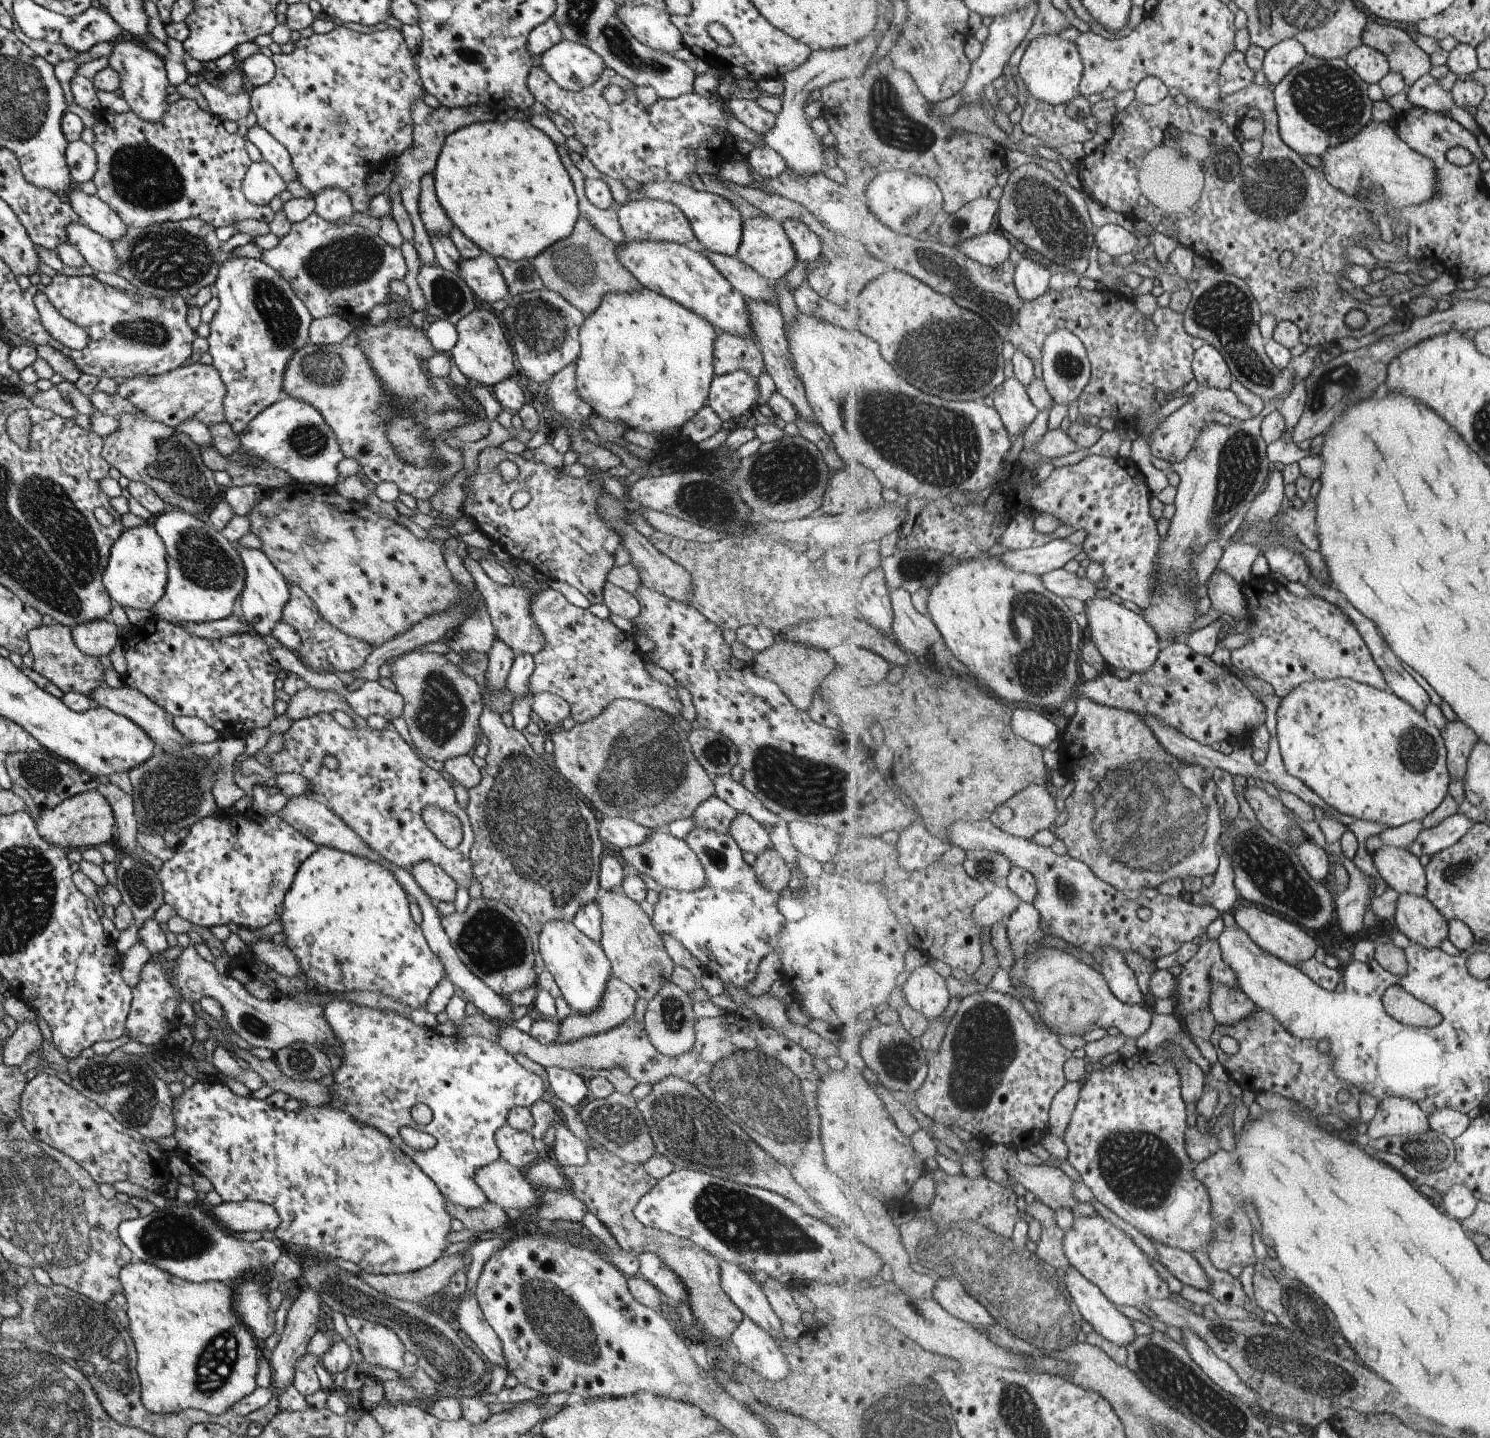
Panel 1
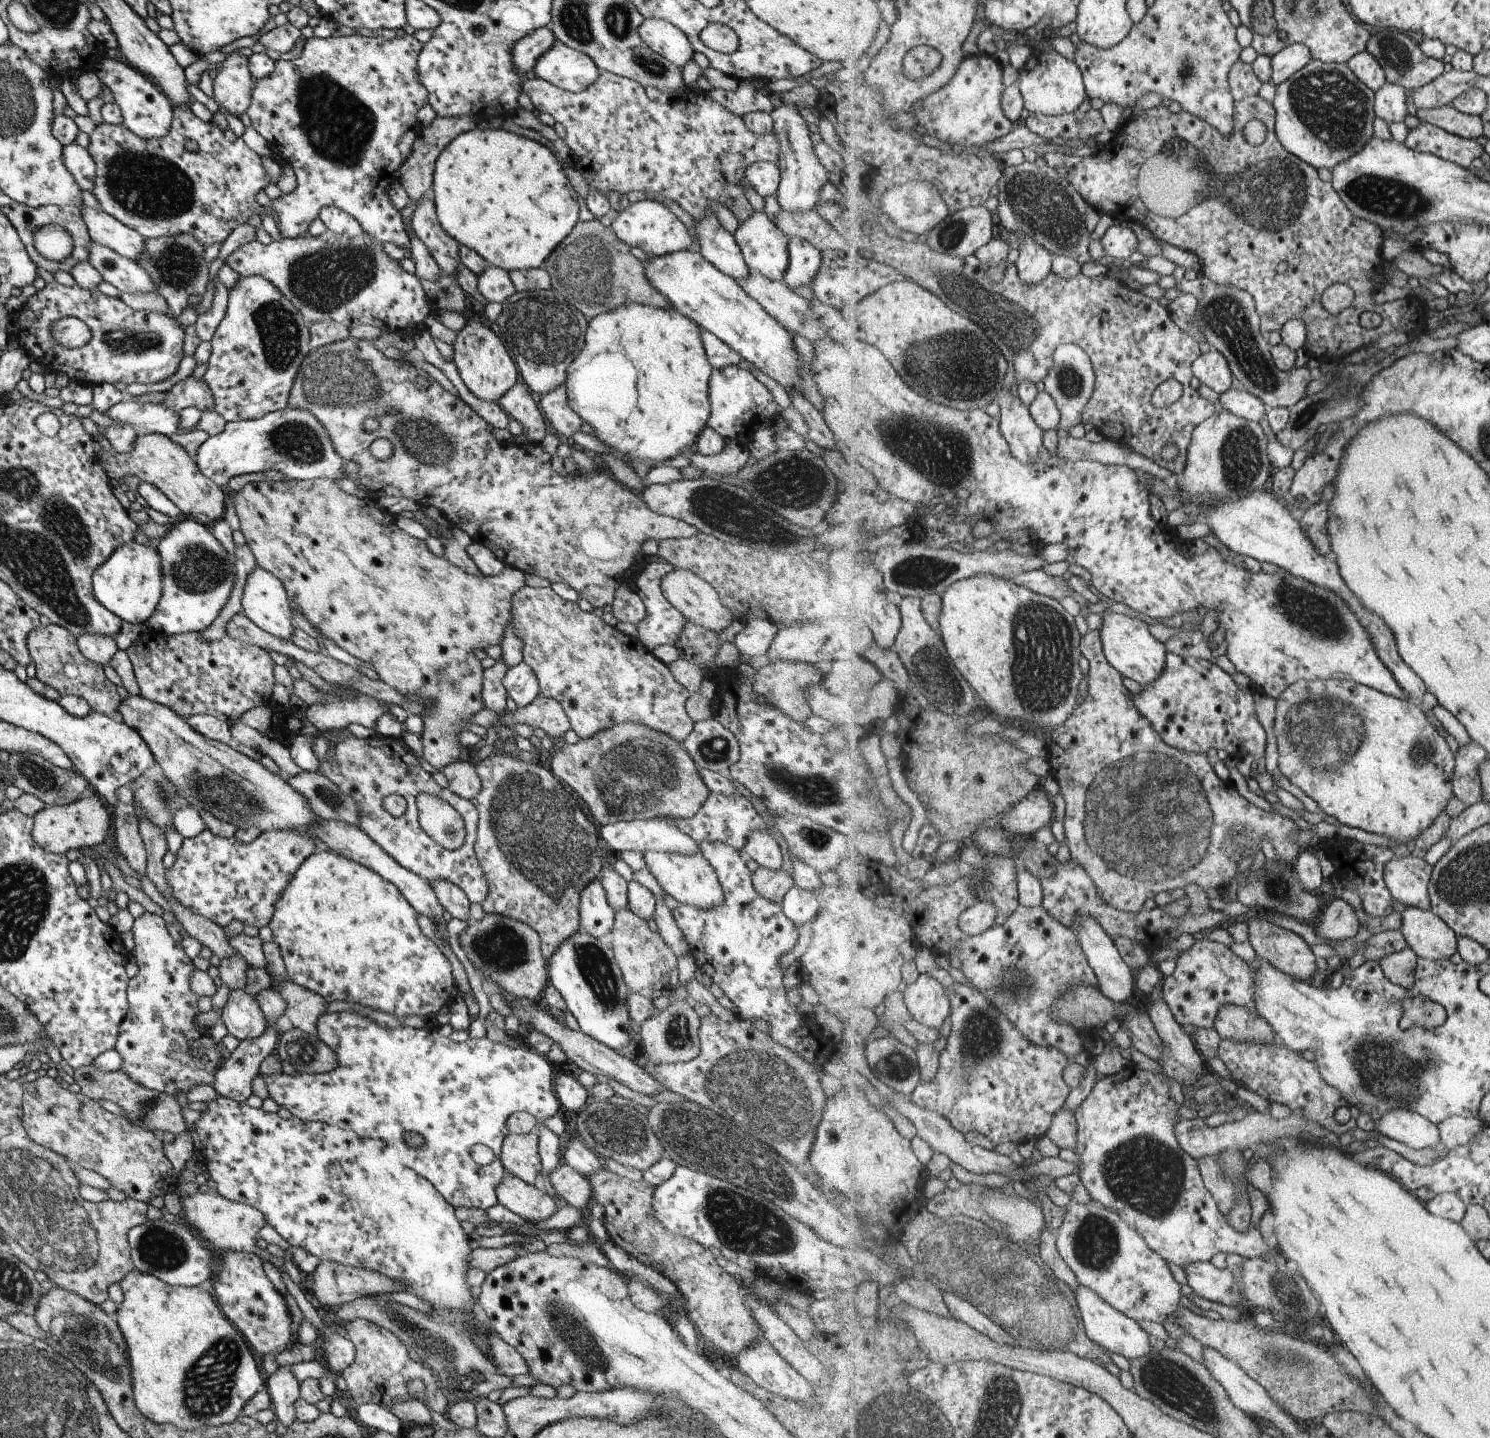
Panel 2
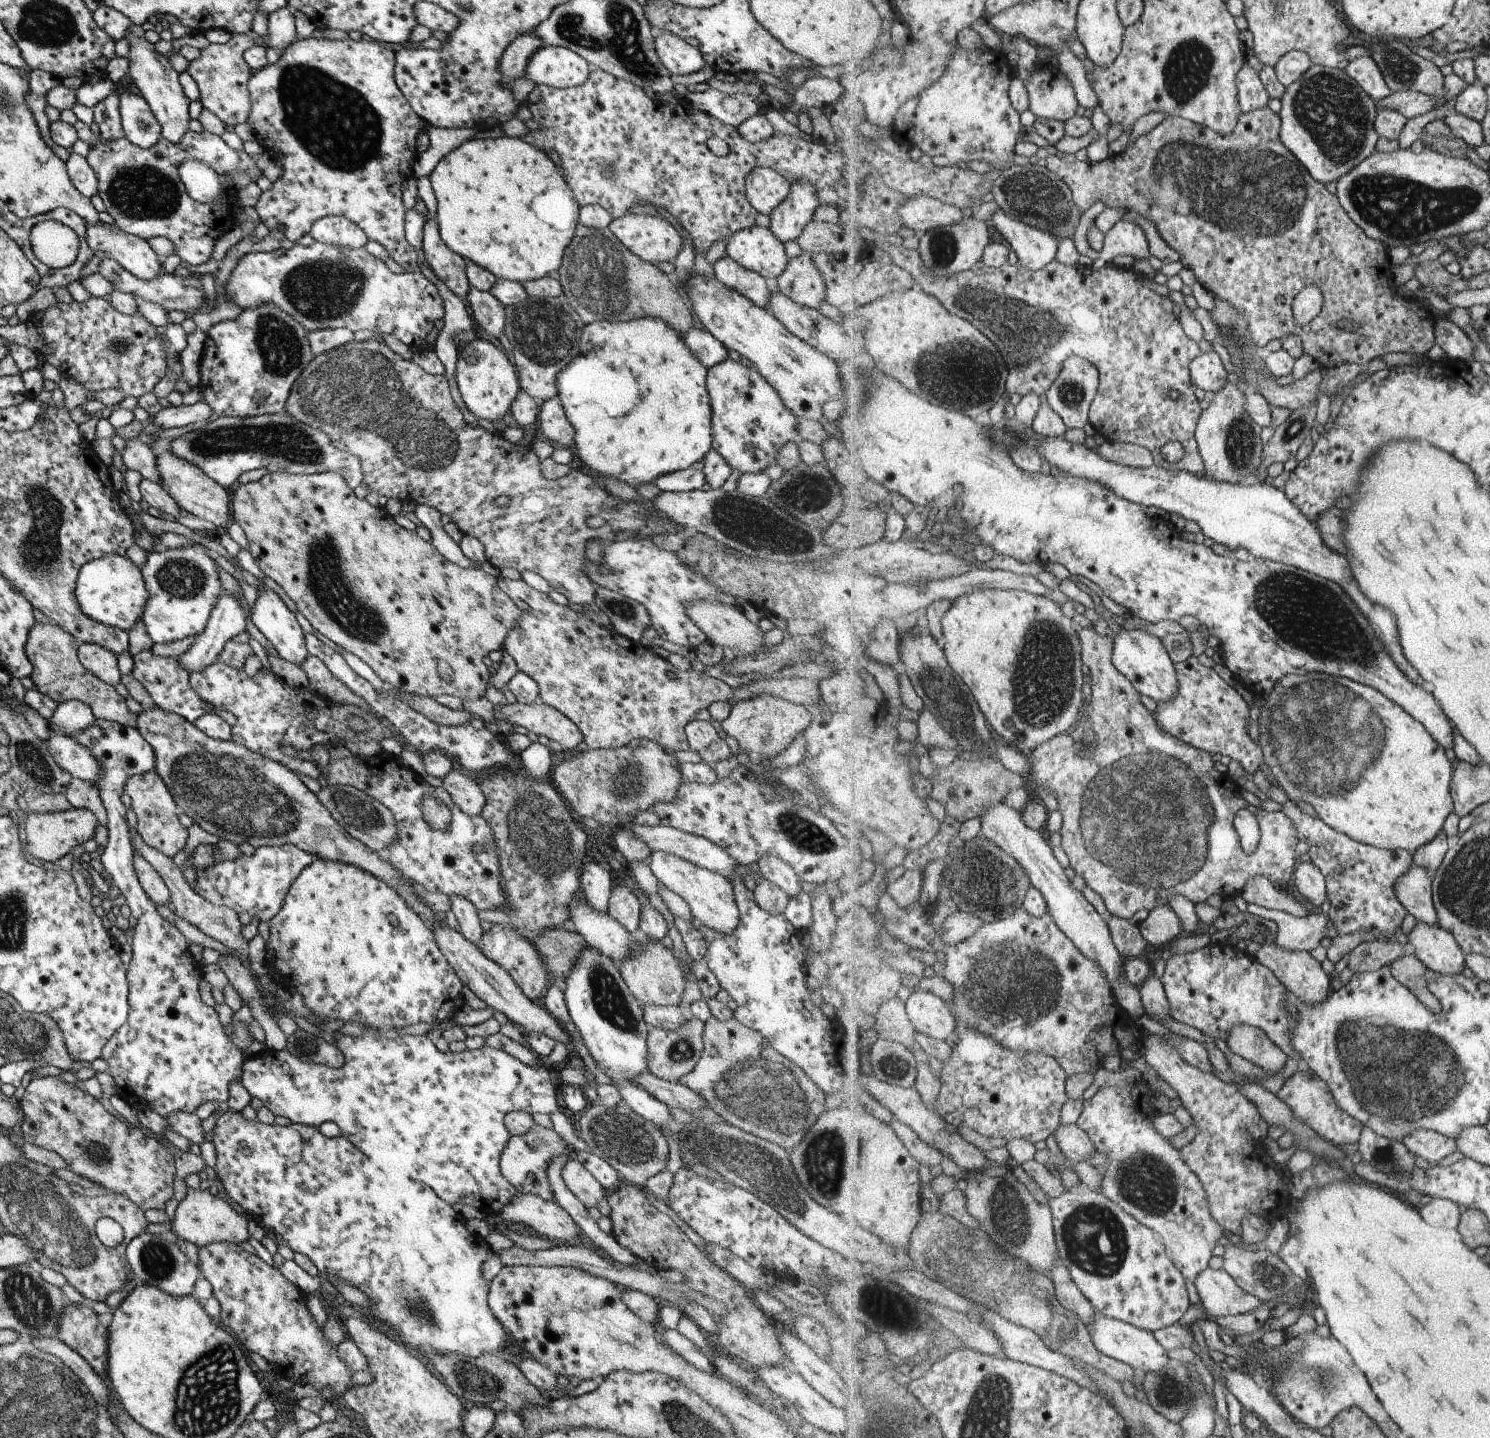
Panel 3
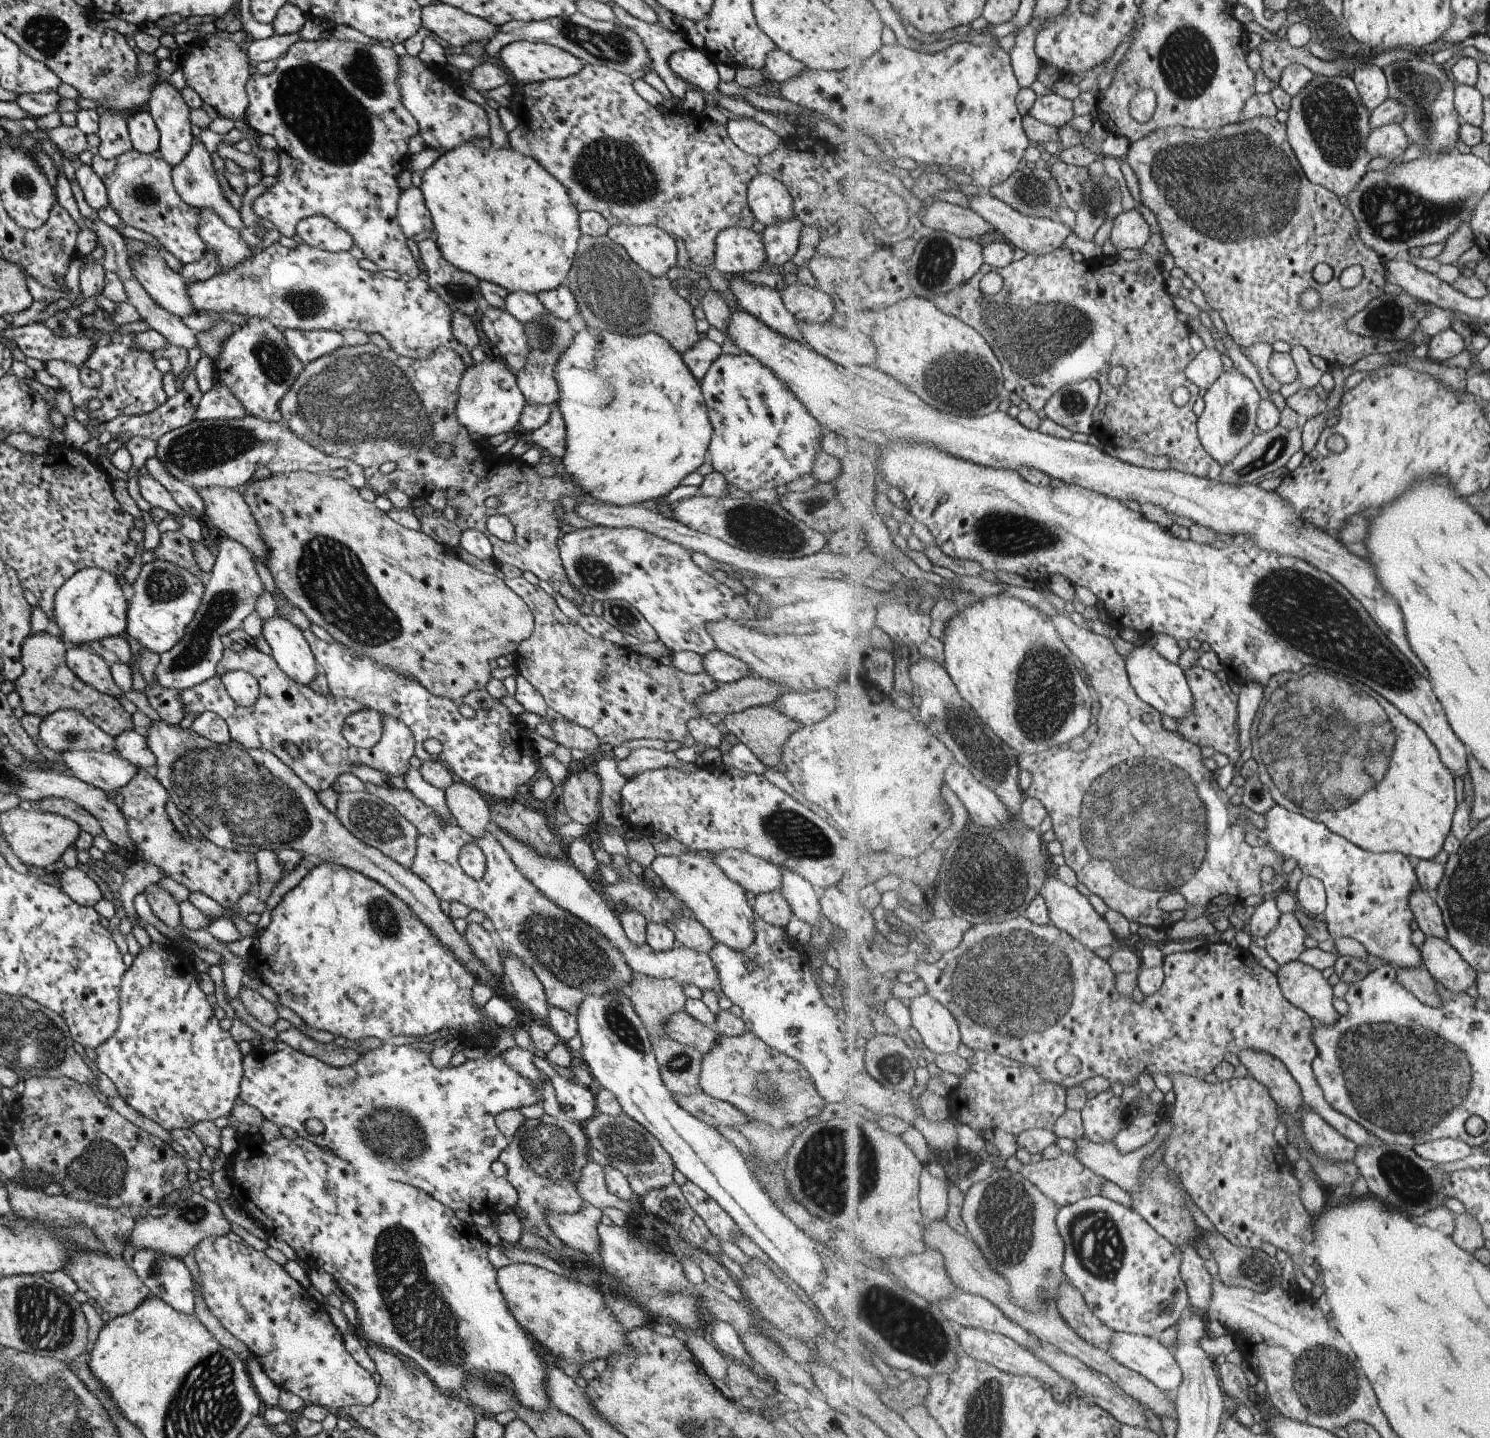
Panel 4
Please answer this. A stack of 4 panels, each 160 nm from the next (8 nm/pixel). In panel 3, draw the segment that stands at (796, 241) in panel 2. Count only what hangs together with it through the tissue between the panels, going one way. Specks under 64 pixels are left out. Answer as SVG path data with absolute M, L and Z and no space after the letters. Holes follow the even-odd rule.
M808 252L790 258L775 284L784 297L801 306L815 309L824 300L824 282Z

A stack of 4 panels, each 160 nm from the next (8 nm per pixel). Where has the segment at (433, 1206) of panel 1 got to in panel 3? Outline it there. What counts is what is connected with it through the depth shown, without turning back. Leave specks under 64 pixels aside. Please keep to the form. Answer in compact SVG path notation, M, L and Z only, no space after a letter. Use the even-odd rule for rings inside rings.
M227 1109L216 1118L216 1123L212 1128L212 1142L215 1150L214 1172L216 1178L222 1184L226 1197L240 1206L244 1213L252 1219L258 1220L265 1230L273 1231L284 1240L284 1244L289 1246L293 1252L305 1254L318 1273L329 1276L337 1276L341 1280L346 1280L347 1284L364 1292L371 1300L371 1306L367 1306L374 1316L374 1322L388 1332L388 1335L403 1342L409 1349L418 1351L424 1362L428 1365L427 1358L437 1353L446 1355L447 1353L459 1353L465 1357L478 1357L483 1353L496 1353L497 1350L507 1347L511 1342L505 1332L505 1328L496 1321L491 1310L487 1306L486 1296L488 1283L481 1276L481 1263L490 1254L486 1244L478 1237L469 1234L465 1228L464 1221L459 1217L446 1202L443 1202L434 1192L423 1184L421 1180L411 1180L409 1176L403 1176L395 1172L395 1166L391 1168L389 1176L379 1170L387 1168L385 1154L377 1152L377 1164L375 1158L367 1158L359 1149L356 1149L345 1137L325 1137L319 1133L316 1126L290 1123L286 1126L275 1124L264 1124L257 1120L246 1120L240 1112Z

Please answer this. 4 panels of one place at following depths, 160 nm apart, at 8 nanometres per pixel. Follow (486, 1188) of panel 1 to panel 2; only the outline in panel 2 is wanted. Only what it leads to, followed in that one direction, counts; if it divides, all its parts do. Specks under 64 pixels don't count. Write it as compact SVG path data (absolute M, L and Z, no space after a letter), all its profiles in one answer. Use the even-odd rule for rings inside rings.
M507 1173L495 1185L494 1193L496 1202L503 1208L532 1224L545 1220L557 1210L555 1202L546 1192Z

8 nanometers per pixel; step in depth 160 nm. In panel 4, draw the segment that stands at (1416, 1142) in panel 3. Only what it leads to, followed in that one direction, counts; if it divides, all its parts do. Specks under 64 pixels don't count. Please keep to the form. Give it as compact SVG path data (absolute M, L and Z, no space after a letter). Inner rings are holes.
M1446 1138L1416 1144L1413 1149L1425 1160L1436 1164L1448 1164L1471 1156L1473 1147L1461 1139Z

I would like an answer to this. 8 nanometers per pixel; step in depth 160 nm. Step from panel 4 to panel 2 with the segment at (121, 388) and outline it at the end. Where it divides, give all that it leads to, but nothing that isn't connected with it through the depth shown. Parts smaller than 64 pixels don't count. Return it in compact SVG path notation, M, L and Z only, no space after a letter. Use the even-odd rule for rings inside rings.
M55 279L27 298L21 310L10 317L9 329L23 350L43 370L63 372L67 381L86 386L113 384L117 380L125 384L160 382L177 370L184 356L184 330L173 314L168 316L150 310L133 310L119 297L103 295L97 288L85 290L77 284L66 287ZM63 317L78 318L89 327L92 335L85 346L68 349L55 342L50 333L50 324Z

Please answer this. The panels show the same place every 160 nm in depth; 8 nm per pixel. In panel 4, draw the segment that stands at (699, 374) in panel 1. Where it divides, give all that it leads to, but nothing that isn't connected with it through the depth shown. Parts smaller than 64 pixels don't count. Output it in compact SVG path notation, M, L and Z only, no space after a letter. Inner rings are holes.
M586 326L574 334L571 344L558 358L554 365L553 376L558 390L558 399L555 403L561 413L565 431L565 452L559 461L586 497L618 507L637 505L638 502L654 500L661 496L665 498L673 488L679 485L679 481L685 475L697 470L707 459L712 426L708 419L708 410L699 383L685 366L680 354L658 334L646 332L640 335L624 335L615 331L609 332L601 328L594 329Z

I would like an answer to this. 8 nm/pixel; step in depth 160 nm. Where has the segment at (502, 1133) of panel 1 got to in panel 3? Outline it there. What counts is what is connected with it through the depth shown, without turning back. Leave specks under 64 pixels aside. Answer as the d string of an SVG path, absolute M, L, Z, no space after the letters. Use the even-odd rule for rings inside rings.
M534 1124L525 1134L510 1135L500 1152L498 1167L517 1193L531 1193L543 1199L552 1200L552 1194L546 1177L546 1164L561 1153L572 1156L570 1147L557 1136L553 1129Z

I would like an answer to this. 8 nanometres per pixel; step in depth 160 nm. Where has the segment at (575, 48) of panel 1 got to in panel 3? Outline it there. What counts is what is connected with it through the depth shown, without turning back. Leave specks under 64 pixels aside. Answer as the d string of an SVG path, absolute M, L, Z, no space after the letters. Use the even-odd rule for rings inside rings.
M544 45L539 47L529 57L524 78L532 80L535 85L547 85L553 88L564 89L583 84L590 71L591 66L568 48Z

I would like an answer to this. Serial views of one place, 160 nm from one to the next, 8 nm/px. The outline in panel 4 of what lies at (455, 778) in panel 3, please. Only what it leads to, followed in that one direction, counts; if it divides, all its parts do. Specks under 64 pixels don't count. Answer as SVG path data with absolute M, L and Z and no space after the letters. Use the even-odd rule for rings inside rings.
M455 779L444 788L444 795L450 816L467 834L477 838L488 829L490 812L477 789Z

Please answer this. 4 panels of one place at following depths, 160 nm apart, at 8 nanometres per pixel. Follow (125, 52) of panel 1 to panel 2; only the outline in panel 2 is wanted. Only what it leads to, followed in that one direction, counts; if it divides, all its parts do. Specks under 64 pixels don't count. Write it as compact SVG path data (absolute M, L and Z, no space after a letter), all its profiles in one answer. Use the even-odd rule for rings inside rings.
M103 57L93 68L97 78L113 93L114 103L120 108L122 123L139 138L156 139L162 137L172 119L172 102L166 99L164 92L144 74L120 58Z

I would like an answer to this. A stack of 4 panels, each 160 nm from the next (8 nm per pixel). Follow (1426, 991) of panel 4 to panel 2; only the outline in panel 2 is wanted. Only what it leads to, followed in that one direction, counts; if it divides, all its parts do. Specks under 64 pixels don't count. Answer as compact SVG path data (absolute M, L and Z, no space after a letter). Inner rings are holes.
M1408 946L1401 952L1395 951L1393 954L1384 956L1380 963L1384 973L1396 985L1409 988L1415 984L1418 957L1418 954ZM1421 994L1404 996L1397 1000L1396 1004L1401 1008L1401 1018L1399 1018L1401 1030L1411 1027L1434 1029L1441 1026L1448 1017L1447 1009L1441 1003Z

